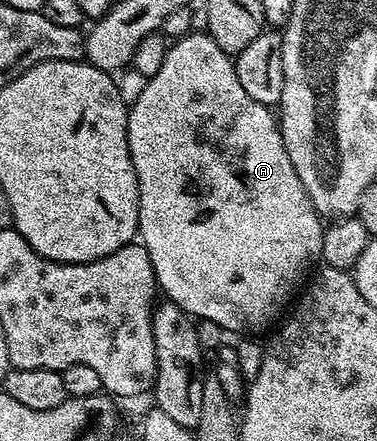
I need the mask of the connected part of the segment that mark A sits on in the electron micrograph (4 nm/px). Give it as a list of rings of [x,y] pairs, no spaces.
[[[192,30],[179,37],[174,44],[176,45],[165,54],[164,61],[157,66],[156,73],[149,78],[148,85],[137,94],[136,101],[131,101],[128,109],[128,145],[140,195],[138,236],[150,254],[159,291],[163,295],[165,292],[168,295],[165,297],[171,303],[178,305],[197,321],[216,322],[225,333],[252,332],[255,328],[266,327],[283,310],[284,300],[293,299],[292,291],[301,287],[300,279],[307,274],[312,260],[321,259],[325,225],[320,213],[310,202],[298,174],[294,174],[294,166],[290,163],[290,154],[286,154],[280,125],[273,109],[267,104],[256,104],[254,98],[250,98],[250,94],[242,90],[233,57],[226,55],[218,42],[214,42],[214,38],[204,30]]]

